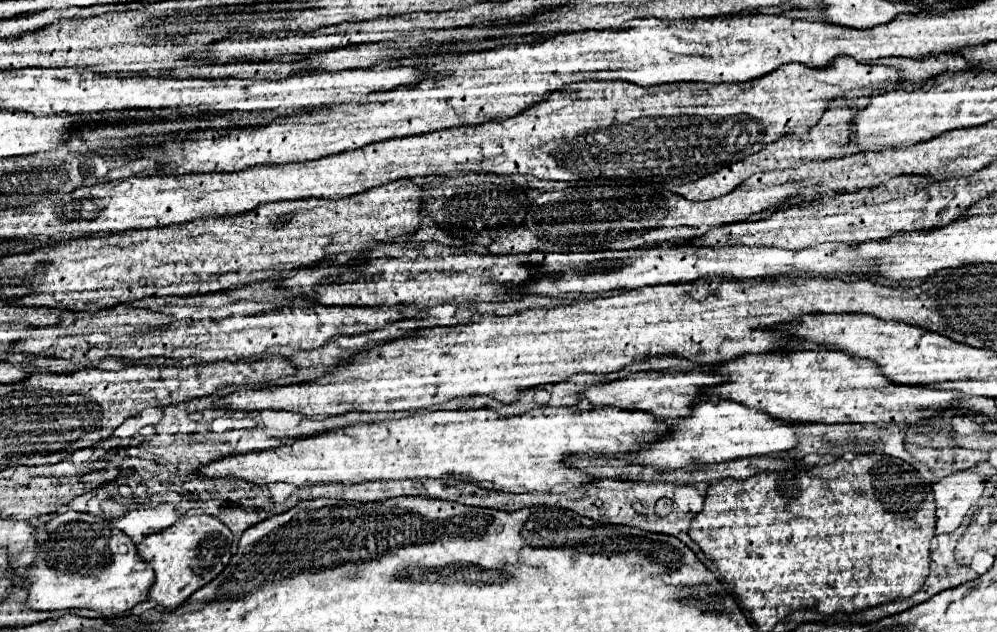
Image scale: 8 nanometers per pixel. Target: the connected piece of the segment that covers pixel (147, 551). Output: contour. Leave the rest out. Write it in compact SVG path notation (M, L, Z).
M208 514L182 516L174 526L146 536L138 546L138 554L156 572L156 582L150 588L150 600L156 600L156 604L162 604L166 610L174 610L184 604L194 594L194 590L206 586L222 572L222 568L226 568L232 558L230 546L232 532L228 526Z

